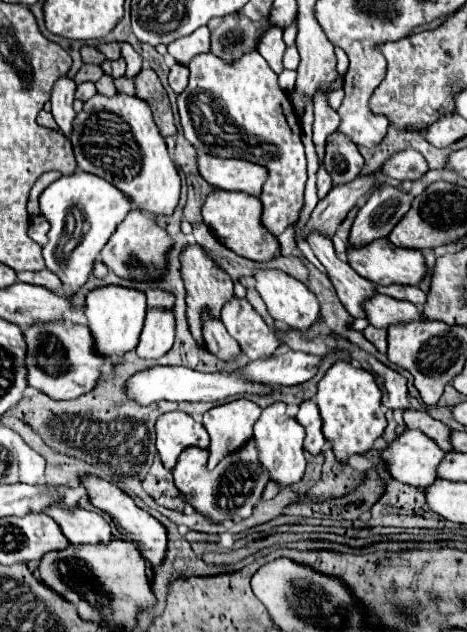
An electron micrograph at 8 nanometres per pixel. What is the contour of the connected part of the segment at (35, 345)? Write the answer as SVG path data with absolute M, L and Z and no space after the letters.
M57 320L49 324L31 324L23 330L27 342L27 386L41 390L53 400L69 400L87 394L95 388L101 376L101 366L107 358L97 356L93 350L93 338L87 326L73 324L69 320Z

